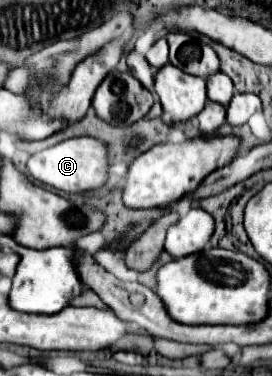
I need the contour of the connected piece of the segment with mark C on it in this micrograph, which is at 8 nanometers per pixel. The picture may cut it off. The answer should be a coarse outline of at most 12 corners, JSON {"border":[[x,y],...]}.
{"border":[[69,138],[27,168],[67,194],[107,182],[107,144]]}

